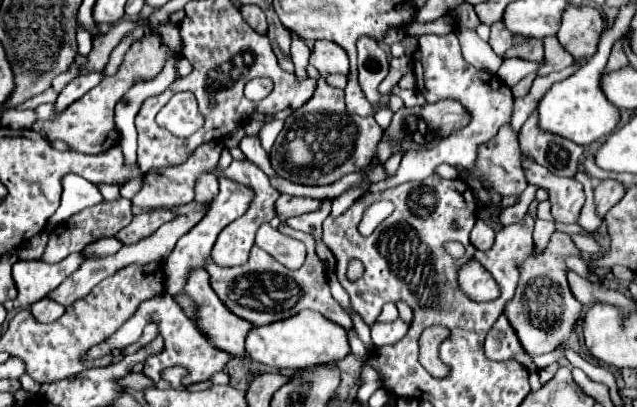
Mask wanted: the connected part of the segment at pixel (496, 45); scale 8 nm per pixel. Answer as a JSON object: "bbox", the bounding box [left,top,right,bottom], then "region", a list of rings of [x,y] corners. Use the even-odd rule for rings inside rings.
{"bbox":[488,22,514,58],"region":[[[496,22],[496,24],[492,24],[488,44],[492,46],[492,50],[494,50],[500,58],[504,58],[506,50],[514,46],[514,34],[510,34],[500,22]]]}

